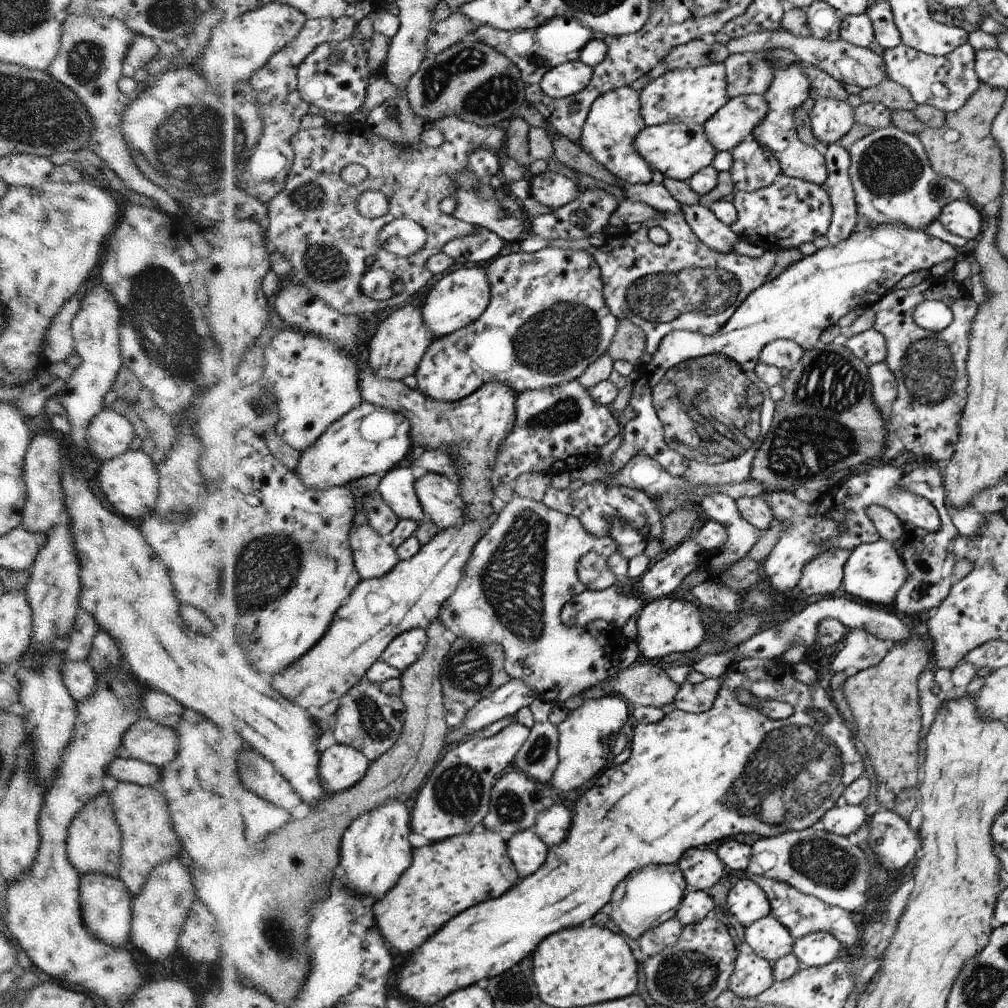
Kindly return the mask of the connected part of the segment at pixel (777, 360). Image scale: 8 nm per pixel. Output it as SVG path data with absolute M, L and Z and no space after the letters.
M780 339L770 342L770 344L762 350L759 362L774 366L785 374L796 366L798 360L804 355L804 352L796 342Z

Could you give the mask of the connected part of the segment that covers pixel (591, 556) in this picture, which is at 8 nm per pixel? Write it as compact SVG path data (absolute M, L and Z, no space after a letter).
M596 552L584 554L579 562L579 579L591 591L601 591L617 584L616 576L608 567L607 558Z

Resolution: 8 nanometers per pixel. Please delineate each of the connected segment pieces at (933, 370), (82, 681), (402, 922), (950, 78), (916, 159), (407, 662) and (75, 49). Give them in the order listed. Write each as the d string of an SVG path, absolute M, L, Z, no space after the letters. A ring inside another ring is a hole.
M932 276L918 286L889 293L887 297L876 302L872 309L876 313L873 329L882 334L886 340L887 352L884 362L898 382L898 395L889 407L887 422L904 444L904 448L912 452L912 455L925 458L925 463L946 463L955 455L959 444L959 423L962 421L968 398L967 360L971 349L972 325L975 324L976 314L980 308L961 283L954 279L948 280L945 276ZM924 300L940 300L950 308L953 320L948 328L944 328L940 333L930 333L916 324L912 312Z
M88 659L64 661L61 666L61 677L64 686L76 702L84 702L94 694L97 674Z
M487 828L415 848L414 864L399 885L375 904L378 924L389 946L402 954L415 953L452 918L478 902L498 898L518 880L503 835Z
M969 43L958 46L952 53L938 57L902 44L886 50L882 58L886 66L886 78L904 86L917 106L929 105L944 113L956 113L982 85L975 71L975 54Z
M896 126L872 130L849 149L851 154L851 182L854 184L856 207L859 208L859 230L866 230L886 222L904 222L908 228L926 230L932 220L938 220L944 206L964 198L967 193L962 184L938 174L931 167L927 152L916 135L903 132Z
M419 628L408 631L392 641L384 652L382 660L404 672L425 655L429 640L427 629Z
M68 14L66 21L61 27L59 52L56 54L56 58L52 60L50 66L48 66L47 72L55 80L66 84L68 88L74 90L76 94L78 94L78 98L82 100L82 104L86 106L86 110L88 110L88 114L90 114L90 118L92 118L94 130L96 130L96 132L92 134L92 138L90 138L88 148L94 151L94 153L104 161L106 169L110 169L110 171L116 173L119 178L124 180L125 186L131 189L132 194L136 194L136 196L138 196L138 194L144 194L146 202L152 202L153 205L154 202L156 202L161 212L168 212L170 216L172 216L172 214L178 215L179 204L174 202L174 200L170 198L170 195L166 194L164 190L158 190L158 186L152 184L150 180L147 180L142 172L138 170L132 159L132 154L130 154L130 150L128 149L129 144L125 142L119 129L120 120L124 116L126 109L131 105L132 97L120 91L118 82L123 78L122 66L124 58L126 58L128 48L130 48L132 40L134 40L136 36L138 36L138 32L132 30L132 28L128 28L128 26L118 18L93 17L91 14L83 16Z

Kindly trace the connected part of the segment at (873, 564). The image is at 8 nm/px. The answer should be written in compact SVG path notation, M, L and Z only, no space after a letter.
M877 541L856 546L850 552L843 569L842 590L872 605L886 606L896 601L896 594L904 587L908 579L908 568L900 554L898 545L887 541Z

